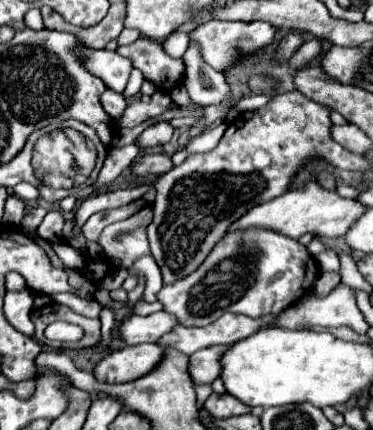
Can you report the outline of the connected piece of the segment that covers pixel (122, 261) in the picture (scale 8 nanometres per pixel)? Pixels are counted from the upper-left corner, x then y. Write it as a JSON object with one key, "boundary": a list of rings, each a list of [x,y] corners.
{"boundary":[[[144,206],[134,216],[106,226],[98,238],[106,258],[116,268],[130,268],[136,258],[150,254],[146,228],[154,218],[152,206]]]}

